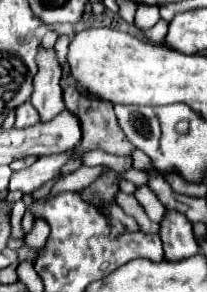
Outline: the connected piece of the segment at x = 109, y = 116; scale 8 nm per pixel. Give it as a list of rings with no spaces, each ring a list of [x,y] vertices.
[[[66,87],[64,89],[64,103],[66,103],[66,109],[72,111],[80,119],[80,125],[82,125],[82,141],[80,141],[80,145],[76,149],[78,153],[74,153],[74,159],[62,169],[62,175],[78,169],[80,165],[76,163],[76,157],[82,151],[88,151],[88,149],[104,149],[104,151],[114,153],[114,155],[120,155],[120,157],[132,157],[134,145],[130,145],[130,141],[126,141],[126,135],[118,127],[118,121],[114,117],[114,109],[112,109],[110,101],[98,101],[96,97],[88,97],[86,93],[82,93],[78,87]]]

